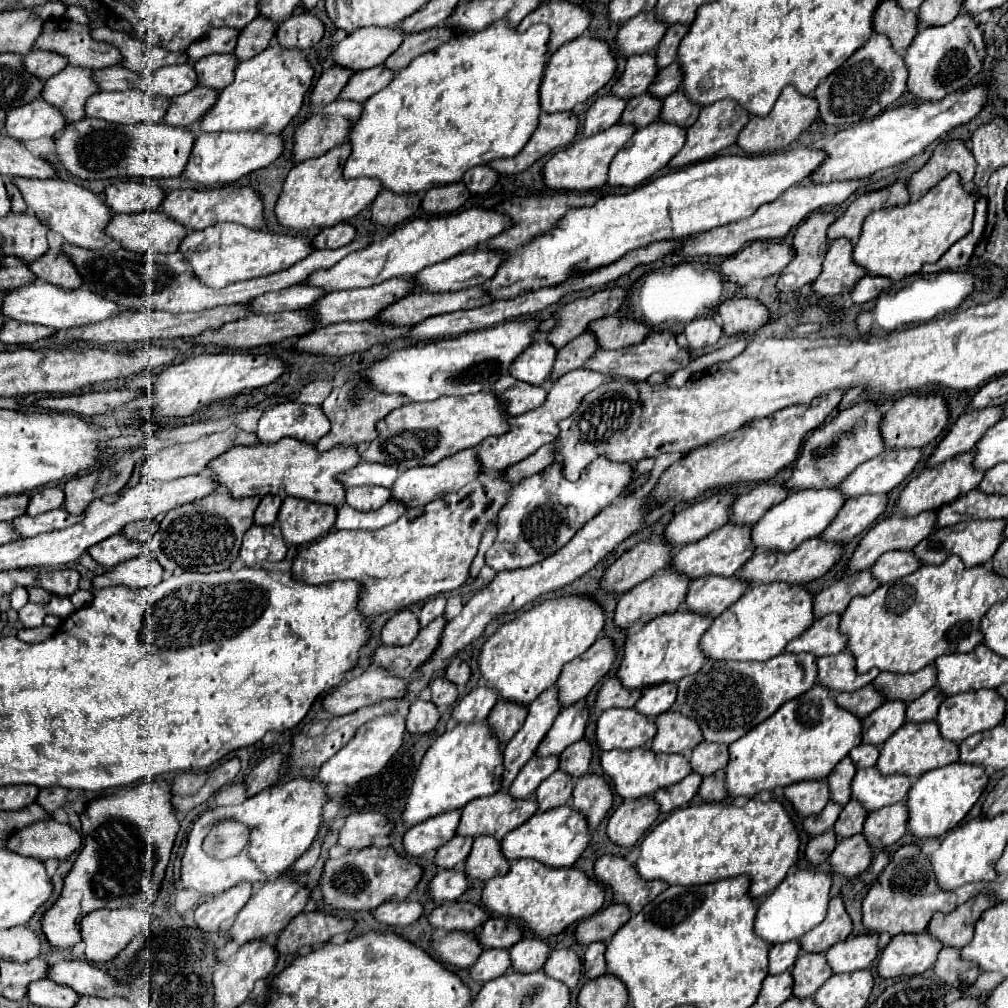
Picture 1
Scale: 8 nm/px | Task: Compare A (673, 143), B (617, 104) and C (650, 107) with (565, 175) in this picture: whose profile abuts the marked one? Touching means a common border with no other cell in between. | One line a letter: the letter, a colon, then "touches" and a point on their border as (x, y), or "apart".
A: touches (615, 155)
B: touches (601, 131)
C: touches (628, 123)

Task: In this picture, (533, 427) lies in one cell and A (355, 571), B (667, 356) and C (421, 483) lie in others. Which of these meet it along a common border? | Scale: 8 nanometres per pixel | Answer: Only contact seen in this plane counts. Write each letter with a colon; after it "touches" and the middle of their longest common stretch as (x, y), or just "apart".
A: touches (492, 470)
B: touches (600, 371)
C: touches (478, 459)

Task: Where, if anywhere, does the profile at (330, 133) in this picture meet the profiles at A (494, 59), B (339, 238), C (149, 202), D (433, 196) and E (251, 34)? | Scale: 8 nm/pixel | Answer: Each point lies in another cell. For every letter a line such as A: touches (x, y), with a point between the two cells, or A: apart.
A: touches (353, 122)
B: apart
C: apart
D: apart
E: apart

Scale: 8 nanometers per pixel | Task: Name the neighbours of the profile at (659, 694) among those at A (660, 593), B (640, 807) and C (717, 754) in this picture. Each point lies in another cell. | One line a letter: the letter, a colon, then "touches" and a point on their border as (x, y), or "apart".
A: apart
B: apart
C: apart

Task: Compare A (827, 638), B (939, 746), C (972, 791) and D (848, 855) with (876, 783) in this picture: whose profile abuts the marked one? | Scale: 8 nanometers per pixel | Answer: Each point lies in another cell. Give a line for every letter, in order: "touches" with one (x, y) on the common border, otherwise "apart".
A: apart
B: touches (893, 774)
C: touches (907, 791)
D: apart

